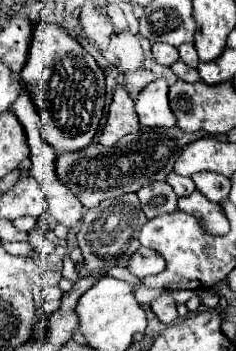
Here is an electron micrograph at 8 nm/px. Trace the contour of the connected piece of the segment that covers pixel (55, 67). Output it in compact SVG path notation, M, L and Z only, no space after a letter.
M37 24L21 80L43 120L43 138L55 154L75 152L93 142L105 106L105 74L83 46L57 24Z

